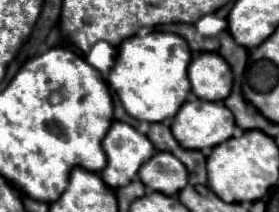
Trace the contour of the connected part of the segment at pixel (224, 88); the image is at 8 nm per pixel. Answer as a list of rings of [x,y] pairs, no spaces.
[[[197,53],[189,63],[191,91],[205,101],[223,101],[233,87],[229,63],[217,53]]]

